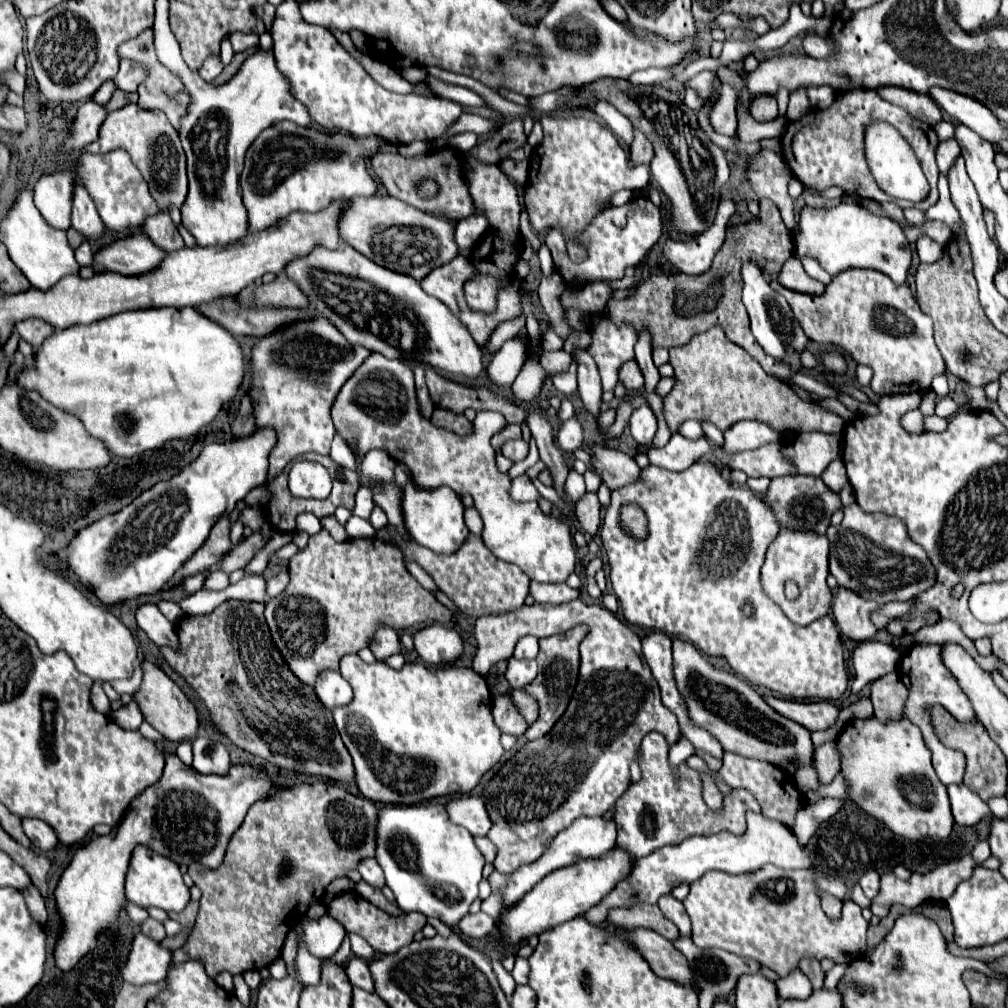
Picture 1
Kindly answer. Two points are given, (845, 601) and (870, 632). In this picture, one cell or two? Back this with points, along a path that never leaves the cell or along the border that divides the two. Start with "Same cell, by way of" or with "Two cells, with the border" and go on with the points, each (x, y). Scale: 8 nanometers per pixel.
Same cell, by way of (864, 632)

